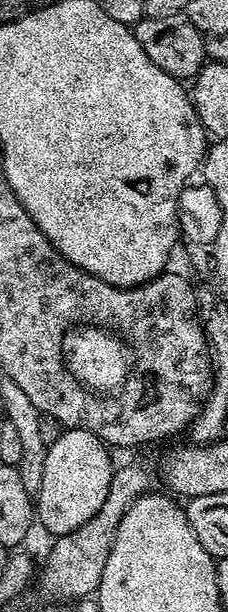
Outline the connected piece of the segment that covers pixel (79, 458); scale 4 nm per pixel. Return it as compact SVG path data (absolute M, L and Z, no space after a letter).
M65 429L46 452L40 494L34 498L34 514L52 536L69 534L74 528L82 528L102 504L106 504L106 492L110 492L110 480L114 463L109 447L85 430Z

